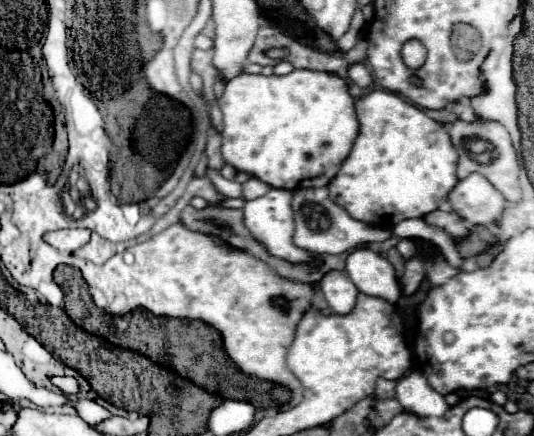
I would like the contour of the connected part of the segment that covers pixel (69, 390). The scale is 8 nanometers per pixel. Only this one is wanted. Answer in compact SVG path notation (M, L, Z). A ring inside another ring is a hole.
M50 377L50 383L56 385L62 393L66 395L78 395L80 393L80 383L74 377Z

